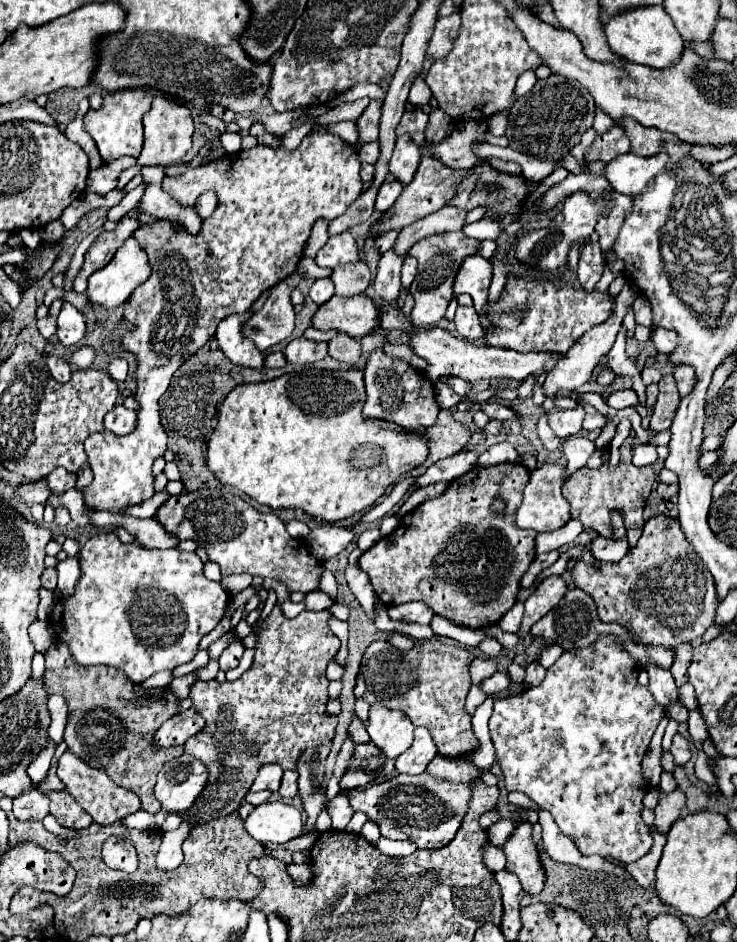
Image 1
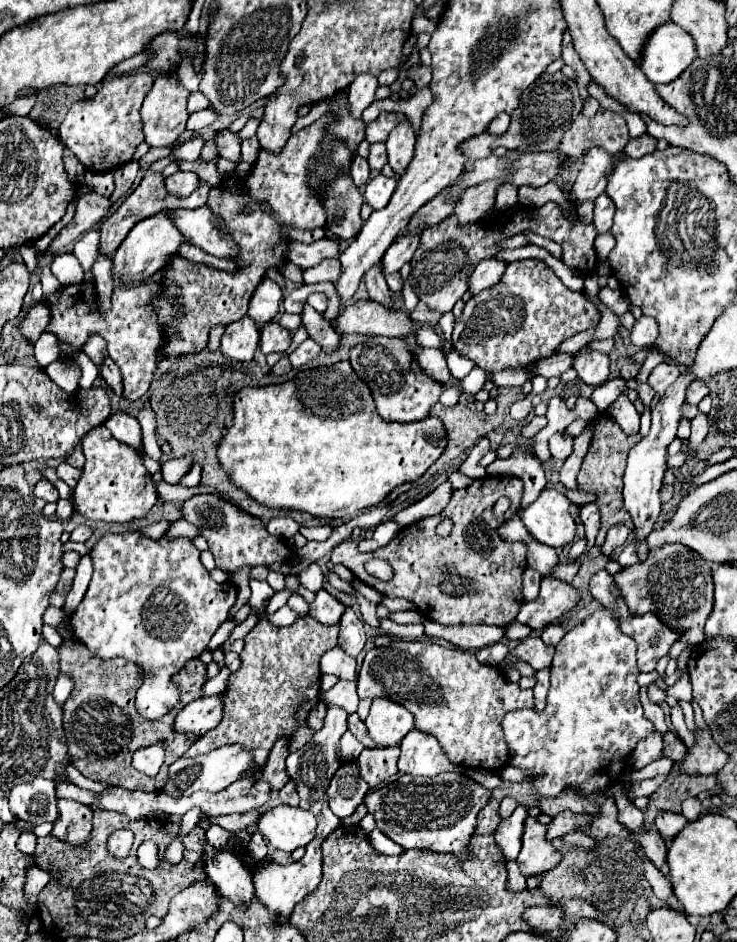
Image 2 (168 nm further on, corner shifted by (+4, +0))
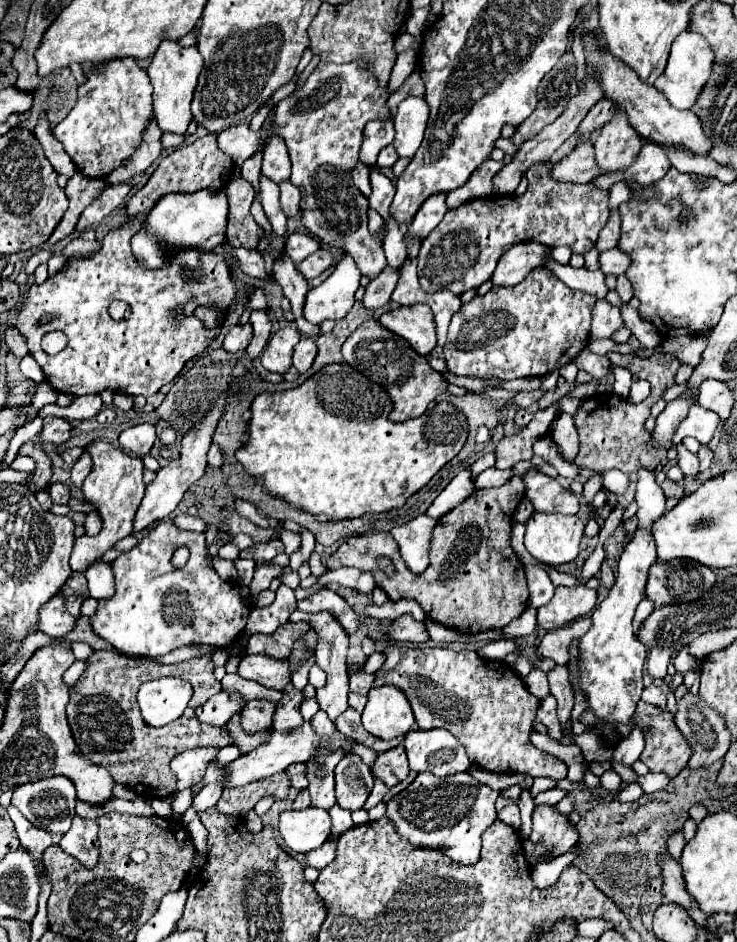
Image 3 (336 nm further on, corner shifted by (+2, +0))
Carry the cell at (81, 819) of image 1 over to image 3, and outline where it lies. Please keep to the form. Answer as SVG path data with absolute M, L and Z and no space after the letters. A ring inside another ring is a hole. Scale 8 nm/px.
M79 815L73 817L71 829L61 837L59 847L79 859L85 867L95 867L99 859L99 843L97 843L97 821L83 819Z

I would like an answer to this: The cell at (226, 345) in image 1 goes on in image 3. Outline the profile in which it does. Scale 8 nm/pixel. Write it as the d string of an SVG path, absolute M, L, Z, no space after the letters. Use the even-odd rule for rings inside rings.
M247 323L247 325L241 325L241 327L233 327L233 329L227 333L223 347L225 347L227 351L231 351L231 353L245 351L247 345L249 345L249 341L251 341L251 337L253 337L253 329L251 329L249 323Z

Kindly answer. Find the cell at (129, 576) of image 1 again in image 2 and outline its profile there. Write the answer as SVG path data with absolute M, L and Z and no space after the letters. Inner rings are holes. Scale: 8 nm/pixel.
M139 531L109 533L99 539L91 551L95 573L91 577L85 599L71 617L75 637L97 657L113 659L123 657L143 667L145 681L137 689L137 713L145 719L161 719L179 703L179 687L171 677L193 657L203 653L223 621L227 621L231 607L237 601L237 587L233 583L219 585L211 579L209 571L199 559L199 551L191 539L161 537L149 539Z

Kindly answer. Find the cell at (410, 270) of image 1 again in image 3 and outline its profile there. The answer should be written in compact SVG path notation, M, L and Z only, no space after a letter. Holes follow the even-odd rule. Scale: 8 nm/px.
M393 267L383 269L383 273L375 281L371 281L365 289L365 297L363 297L365 307L379 309L379 307L387 305L391 301L391 293L397 285L397 279L399 279L399 273Z

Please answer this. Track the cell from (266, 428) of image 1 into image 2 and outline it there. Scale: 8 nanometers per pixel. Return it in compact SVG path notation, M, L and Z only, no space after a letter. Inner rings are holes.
M339 361L331 367L317 367L317 369L305 369L301 373L297 373L297 379L285 381L281 385L269 385L269 387L245 387L235 395L235 419L233 419L233 427L229 429L229 433L221 439L217 457L221 467L229 473L231 481L247 491L257 503L273 507L273 509L295 509L295 511L305 511L311 513L315 517L345 517L345 515L357 515L359 511L373 507L377 503L381 503L395 487L403 485L403 483L413 483L417 481L445 451L447 445L447 437L445 437L445 427L441 425L439 417L425 417L425 421L415 421L415 423L387 423L379 417L371 391L365 385L365 381L361 381L351 363L349 361Z

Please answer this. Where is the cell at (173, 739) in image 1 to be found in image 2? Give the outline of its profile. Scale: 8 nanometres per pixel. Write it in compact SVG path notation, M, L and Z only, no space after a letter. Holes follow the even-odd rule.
M221 695L201 697L185 705L175 717L175 731L179 733L195 733L203 735L219 725L223 717L223 701Z

